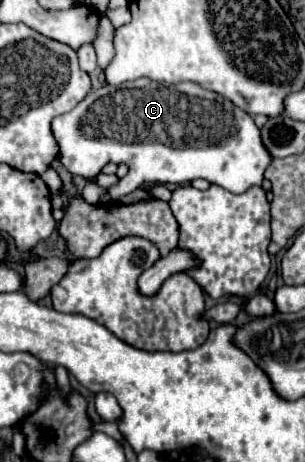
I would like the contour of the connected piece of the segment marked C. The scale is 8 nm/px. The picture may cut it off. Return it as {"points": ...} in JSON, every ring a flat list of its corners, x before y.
{"points":[[134,80,120,86,104,84,98,90,92,90,76,108,54,118,52,132,60,146,60,162,72,172,86,180,94,180,100,170,108,164,128,164,128,174,124,184,120,182,112,196,114,200,138,190,142,184,188,184,194,178,204,178,212,184,218,184,234,194,242,194,254,184,262,184,264,170,272,162,272,156,266,152,260,140,260,130,256,128,250,114,234,106,224,96,204,90,194,82,164,84,154,80]]}

